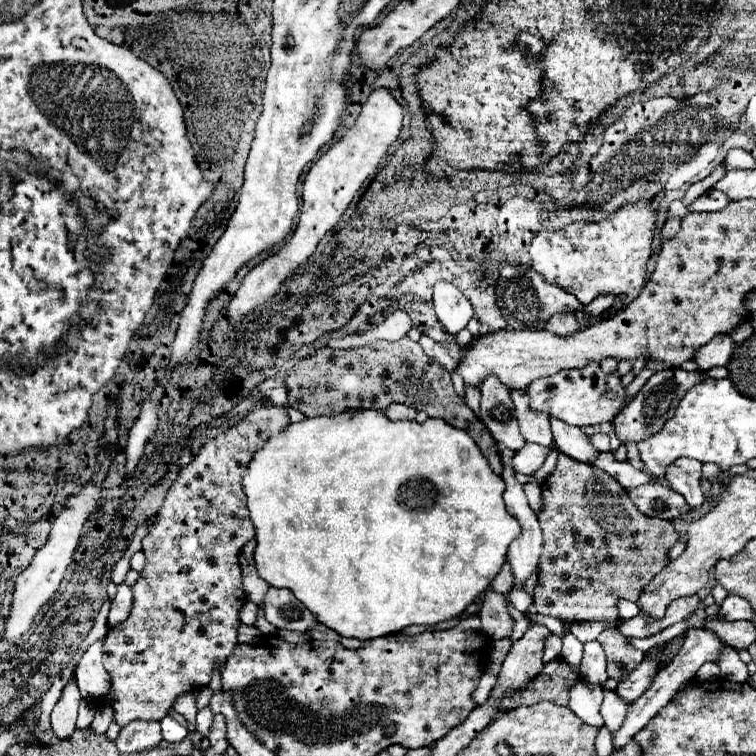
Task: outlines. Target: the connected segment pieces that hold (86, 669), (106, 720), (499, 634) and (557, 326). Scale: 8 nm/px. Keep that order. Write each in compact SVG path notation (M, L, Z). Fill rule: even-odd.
M95 641L79 659L75 669L75 679L79 685L79 691L85 699L99 699L109 693L109 675L103 669L101 661L101 645L103 641Z
M99 707L99 711L95 713L95 719L91 723L91 731L95 735L103 735L107 731L111 719L113 719L113 711L109 707Z
M487 587L483 607L479 611L479 619L483 625L483 631L491 639L503 639L511 635L511 629L515 621L511 619L507 607L505 607L505 595L495 593L493 587Z
M555 315L553 319L549 319L545 329L555 335L571 335L571 333L577 333L581 329L581 325L577 323L577 319L573 315Z

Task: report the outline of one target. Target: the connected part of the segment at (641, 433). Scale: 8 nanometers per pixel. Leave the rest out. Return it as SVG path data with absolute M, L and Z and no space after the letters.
M669 369L669 371L661 371L655 373L639 391L639 395L627 403L627 407L615 417L615 431L619 441L625 443L639 443L641 439L647 439L649 435L655 435L657 431L661 431L663 423L667 423L673 417L673 411L677 409L677 403L683 399L683 395L687 393L689 387L701 383L705 377L703 373L695 371L695 373L687 373L683 369Z

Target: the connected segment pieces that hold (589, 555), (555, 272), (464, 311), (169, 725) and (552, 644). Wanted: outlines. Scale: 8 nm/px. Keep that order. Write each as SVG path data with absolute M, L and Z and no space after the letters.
M559 455L557 459L557 467L555 467L555 473L547 479L547 483L543 485L543 501L545 501L545 507L543 511L539 513L539 523L541 523L541 529L543 529L543 551L541 551L541 559L539 559L539 579L537 579L537 587L535 587L535 593L533 593L533 599L535 599L535 607L537 607L537 613L541 615L553 615L553 617L559 617L563 621L605 621L605 623L613 623L619 619L619 611L617 611L617 603L621 599L627 599L627 601L637 601L637 597L641 595L641 591L647 587L647 583L669 563L669 549L679 541L679 533L675 531L673 523L671 521L665 521L665 519L657 519L657 517L647 517L643 515L633 503L631 499L625 495L625 489L611 477L607 475L605 471L601 469L595 469L595 467L589 467L587 463L577 463L575 459L569 459L567 455Z
M637 201L619 207L617 213L611 213L609 217L597 221L597 223L585 223L577 221L567 227L561 227L557 231L539 231L531 239L529 255L531 255L531 267L539 271L549 283L559 285L561 289L569 291L579 299L581 305L591 303L599 293L615 293L621 295L629 287L637 289L647 281L647 261L651 259L653 247L653 235L655 235L655 221L657 221L657 207L653 201Z
M439 281L433 287L433 305L437 319L445 325L449 333L465 329L467 321L473 317L473 307L469 299L449 281Z
M169 715L161 719L161 729L163 729L163 739L169 743L179 743L181 739L187 737L187 729L181 727L175 719L171 719Z
M549 635L547 641L545 641L545 655L543 655L543 663L549 663L553 659L557 659L561 655L561 639L563 637L557 637L557 635Z

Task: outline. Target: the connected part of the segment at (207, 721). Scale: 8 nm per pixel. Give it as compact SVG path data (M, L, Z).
M203 707L197 711L197 727L199 727L199 733L205 737L209 733L213 725L213 711L209 707Z

